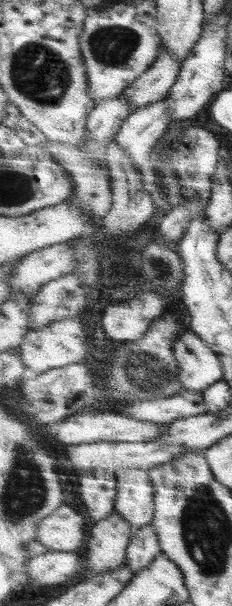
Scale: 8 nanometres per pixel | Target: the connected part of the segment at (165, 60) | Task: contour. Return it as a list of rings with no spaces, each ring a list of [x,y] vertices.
[[[163,46],[156,65],[141,75],[126,91],[126,96],[134,104],[133,113],[142,112],[150,104],[168,98],[181,76],[183,65],[184,63]]]

